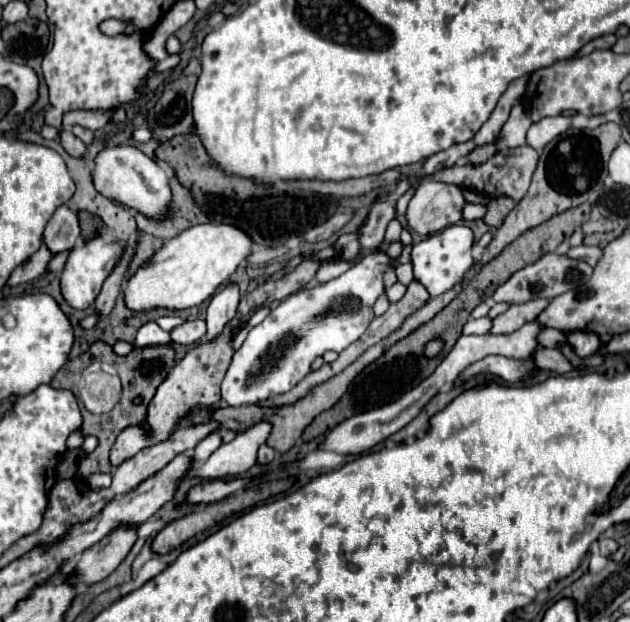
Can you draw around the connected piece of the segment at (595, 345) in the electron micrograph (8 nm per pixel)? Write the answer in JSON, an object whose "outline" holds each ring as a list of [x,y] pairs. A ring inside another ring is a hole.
{"outline":[[[589,331],[569,333],[569,343],[571,343],[575,355],[581,359],[587,359],[589,355],[601,351],[601,347],[603,347],[601,337],[597,333],[589,333]]]}

